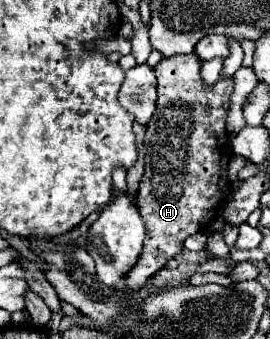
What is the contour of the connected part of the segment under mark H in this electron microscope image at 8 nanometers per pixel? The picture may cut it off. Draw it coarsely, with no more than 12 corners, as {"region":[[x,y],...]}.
{"region":[[162,59],[146,127],[138,291],[232,193],[232,77]]}

